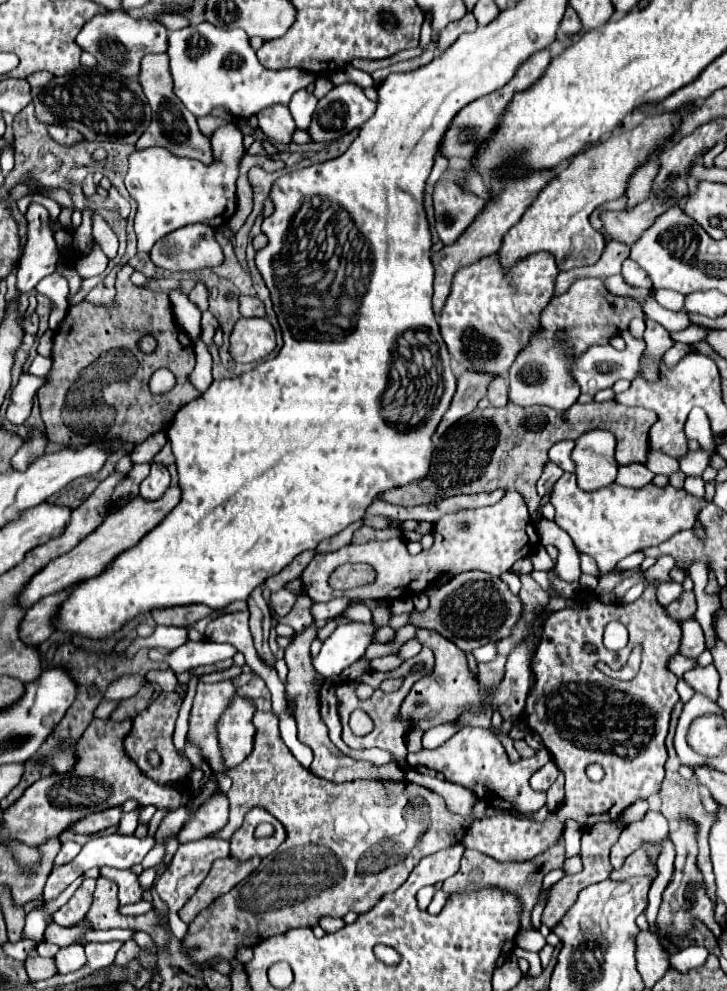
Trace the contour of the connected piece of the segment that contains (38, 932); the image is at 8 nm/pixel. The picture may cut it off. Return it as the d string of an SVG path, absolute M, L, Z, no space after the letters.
M82 877L78 881L74 881L68 889L64 889L56 899L50 899L42 905L38 905L36 909L32 909L28 915L26 915L26 925L24 925L24 931L22 931L22 939L32 939L36 943L42 943L44 941L44 931L46 931L46 919L52 917L52 913L62 907L68 897L72 897L72 893L78 889L78 885L82 883Z

